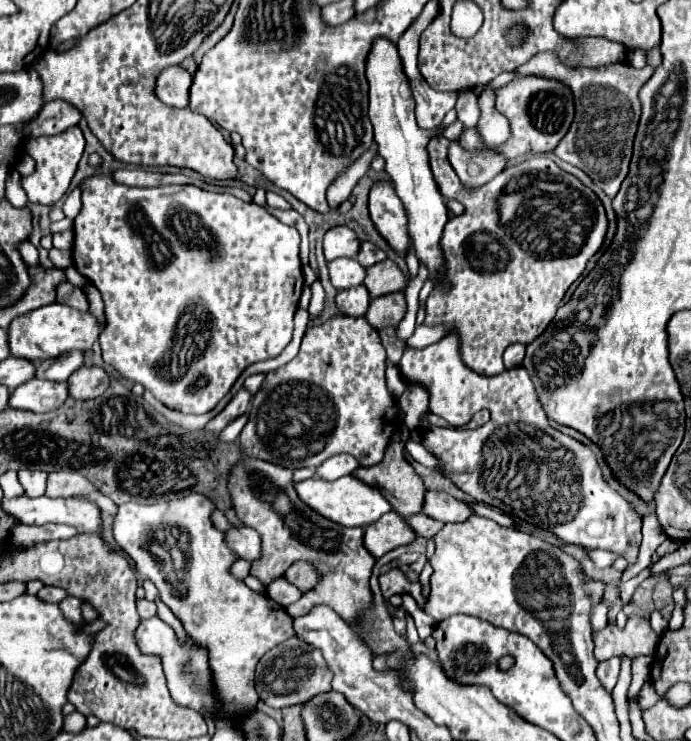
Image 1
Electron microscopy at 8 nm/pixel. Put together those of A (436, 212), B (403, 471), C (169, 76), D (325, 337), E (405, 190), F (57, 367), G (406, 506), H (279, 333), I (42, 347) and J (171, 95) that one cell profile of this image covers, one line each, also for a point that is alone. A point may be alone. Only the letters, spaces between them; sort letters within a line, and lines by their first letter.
A E
B G
C J
D
F
H
I

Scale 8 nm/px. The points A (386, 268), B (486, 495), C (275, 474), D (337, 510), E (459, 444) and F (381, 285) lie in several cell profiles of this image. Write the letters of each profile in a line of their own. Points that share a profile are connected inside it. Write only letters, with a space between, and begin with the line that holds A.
A F
B E
C
D

